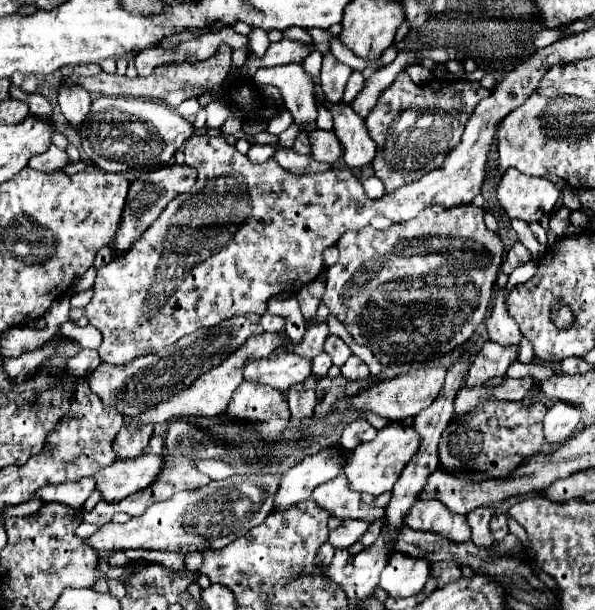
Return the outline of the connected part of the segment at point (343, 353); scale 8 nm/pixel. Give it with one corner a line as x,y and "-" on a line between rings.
328,335
326,337
326,343
324,343
324,351
332,357
332,363
336,367
342,367
346,363
346,359
352,355
352,351
348,349
348,345
336,337
336,335

